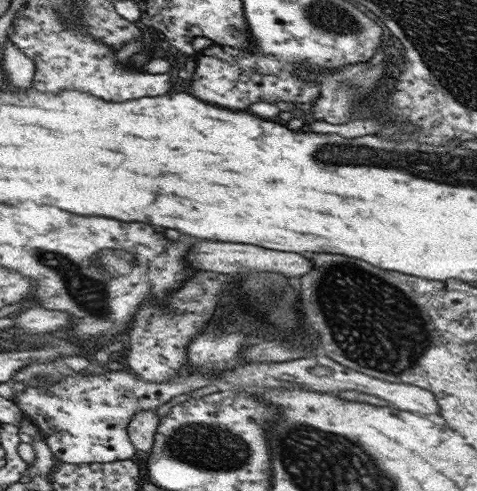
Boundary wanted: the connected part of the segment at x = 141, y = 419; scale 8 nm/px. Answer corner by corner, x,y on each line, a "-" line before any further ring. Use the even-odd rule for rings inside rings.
156,407
142,409
134,413
133,418
127,425
127,436
129,442
136,451
149,451
153,442
153,435
159,418
156,415

